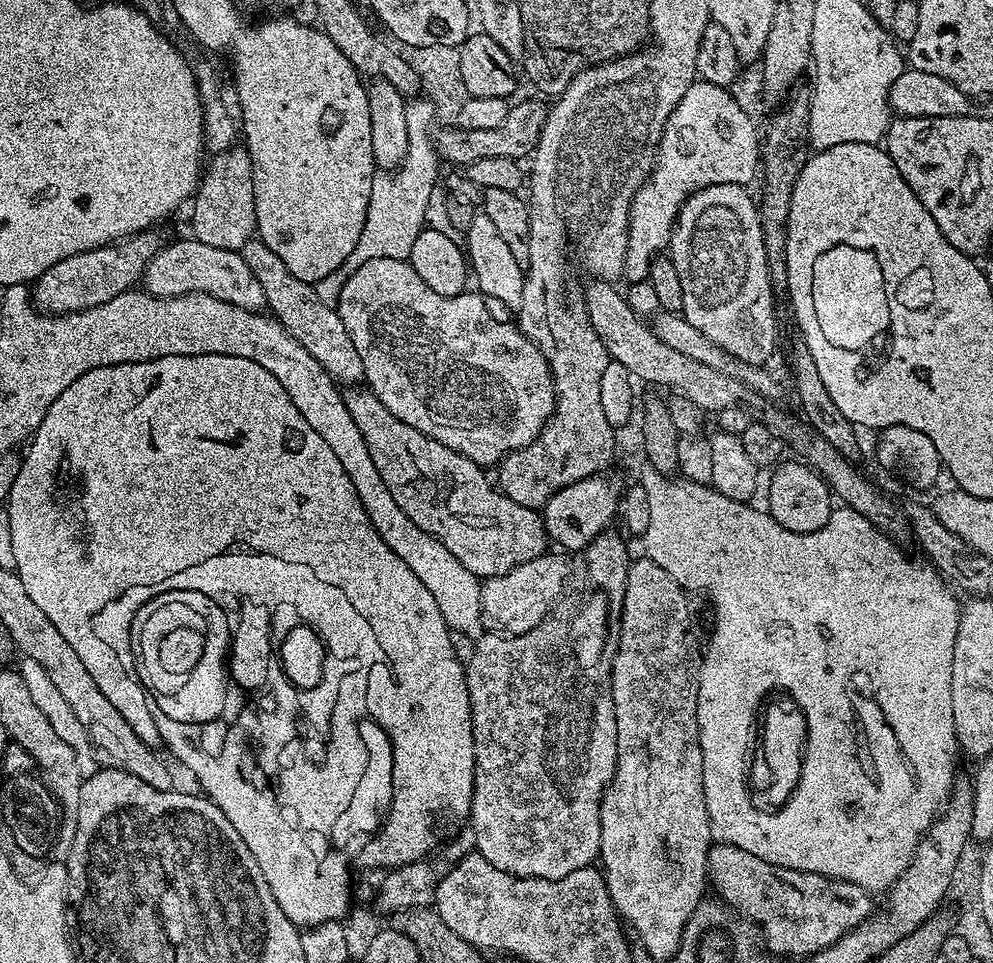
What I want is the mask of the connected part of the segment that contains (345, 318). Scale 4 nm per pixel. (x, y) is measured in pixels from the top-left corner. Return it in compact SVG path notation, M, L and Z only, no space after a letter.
M370 258L370 262L362 262L362 266L358 266L358 270L354 270L354 274L346 278L342 286L342 294L334 307L342 318L342 326L346 326L346 334L350 334L350 342L354 342L354 350L358 350L358 355L362 357L367 387L372 389L374 395L382 402L382 406L386 406L386 410L390 410L394 418L402 418L406 426L414 426L414 430L422 430L422 434L434 438L434 442L442 442L442 446L450 446L450 450L470 458L475 464L496 466L514 450L522 446L530 446L530 442L538 438L538 434L556 410L556 387L552 381L552 368L546 362L542 350L537 346L536 341L530 340L515 323L507 324L504 320L495 320L491 310L488 309L489 301L479 291L465 290L456 296L443 296L430 290L430 286L426 286L426 282L418 278L418 270L414 270L414 266L408 260Z

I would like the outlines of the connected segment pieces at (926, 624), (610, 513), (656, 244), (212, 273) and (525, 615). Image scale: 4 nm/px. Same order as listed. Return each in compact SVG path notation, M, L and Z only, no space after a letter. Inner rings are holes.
M651 466L645 469L645 472L638 476L639 483L644 485L646 498L650 502L650 526L646 526L644 533L638 537L638 544L644 551L641 552L643 559L658 562L658 566L662 566L662 570L666 570L666 574L670 574L670 578L674 578L674 582L678 582L678 586L685 592L705 592L712 603L712 616L716 619L712 624L712 637L708 640L708 648L706 644L702 652L696 711L702 746L702 786L706 794L706 814L708 825L712 827L713 841L750 850L750 854L758 854L758 858L783 868L854 882L869 894L876 894L879 888L891 888L893 882L904 873L906 866L911 862L912 855L916 853L916 848L920 844L920 837L927 832L928 827L939 817L944 805L947 804L948 795L952 792L958 776L958 745L954 730L954 702L950 690L954 638L958 638L958 622L962 611L961 601L956 601L957 593L949 587L935 568L911 560L900 549L901 545L897 541L878 530L853 508L833 507L830 518L826 526L822 526L822 530L798 534L794 530L786 530L786 526L782 526L773 518L771 511L763 512L760 508L751 508L751 503L726 498L726 494L718 494L718 490L711 484L673 478ZM784 704L788 704L802 718L804 746L798 756L796 780L792 782L792 786L780 786L790 790L782 800L776 802L776 812L772 812L772 788L776 788L776 778L768 774L770 808L768 817L759 819L754 806L744 793L748 732L762 730L766 724L768 710Z
M597 474L585 480L574 482L570 486L566 486L562 490L555 492L542 506L542 515L544 517L544 525L548 531L548 539L553 545L561 544L565 548L561 548L565 553L583 553L588 543L596 536L599 536L601 532L605 531L611 525L608 524L611 520L615 521L617 519L622 492L619 487L616 489L614 481L607 480L606 477L607 475Z
M699 78L682 94L682 102L670 114L656 150L656 161L660 164L660 180L648 177L634 194L632 205L628 211L628 249L623 275L629 281L648 280L651 264L656 257L669 247L672 238L672 227L676 225L676 215L686 203L688 197L697 188L714 186L715 184L751 185L757 179L760 168L760 141L758 124L748 117L748 112L731 96L728 88L718 86L714 82L706 82Z
M191 238L165 243L150 258L142 277L143 291L152 296L185 296L190 292L208 292L214 298L222 298L247 312L260 312L266 301L262 286L246 266L243 255L237 250L222 250L222 246L206 246Z
M545 554L526 562L522 566L514 566L506 574L489 576L480 585L480 617L489 633L502 636L526 634L526 630L534 630L542 618L565 595L564 583L568 580L568 560L564 554L552 556Z

